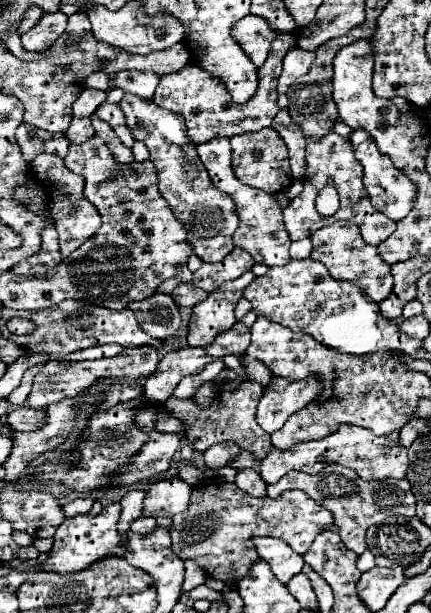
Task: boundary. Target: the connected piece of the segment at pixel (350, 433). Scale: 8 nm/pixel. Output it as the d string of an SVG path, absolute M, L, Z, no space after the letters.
M346 426L346 428L340 428L338 432L322 438L322 440L296 444L290 450L272 448L270 454L260 462L260 476L266 484L274 484L284 474L288 474L290 470L298 470L298 472L306 472L306 474L318 474L328 464L342 464L342 466L352 468L362 480L388 480L388 478L400 480L400 478L406 478L408 456L406 456L406 448L390 442L390 438L398 438L398 436L400 436L398 430L394 430L386 436L376 436L372 430Z

